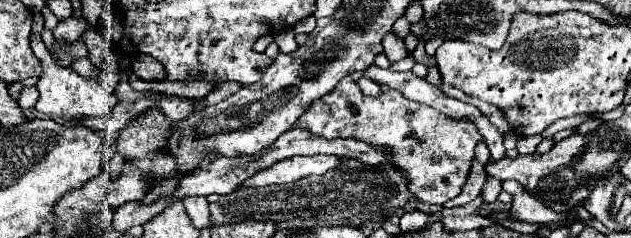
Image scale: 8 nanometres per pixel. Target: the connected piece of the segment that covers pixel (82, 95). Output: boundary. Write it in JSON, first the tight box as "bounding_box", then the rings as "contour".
{"bounding_box":[31,35,115,119],"contour":[[[31,35],[31,49],[41,59],[41,65],[43,65],[43,75],[37,81],[37,89],[41,95],[35,105],[37,111],[45,113],[51,119],[81,119],[83,115],[105,115],[111,111],[111,107],[115,107],[115,93],[107,91],[95,79],[81,77],[79,73],[75,73],[69,67],[59,67],[51,59],[51,55],[39,35]]]}

